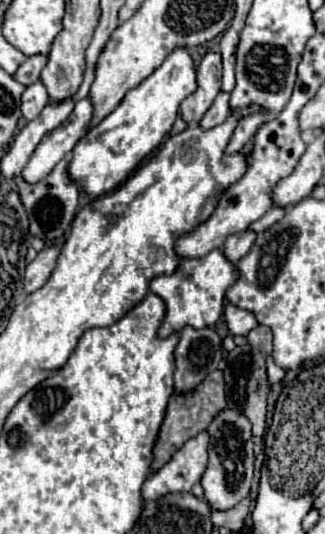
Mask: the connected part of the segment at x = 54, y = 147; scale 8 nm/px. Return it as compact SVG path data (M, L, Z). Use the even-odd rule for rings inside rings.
M90 99L76 101L74 111L68 115L68 119L40 141L40 145L28 159L26 167L22 169L20 177L30 185L42 181L54 169L54 165L58 161L62 161L66 157L66 153L70 153L74 149L74 145L86 133L90 119L92 119Z

